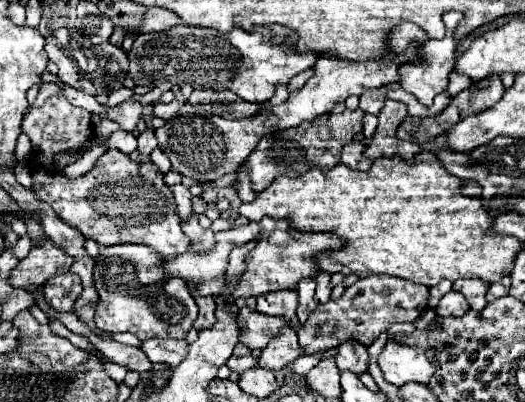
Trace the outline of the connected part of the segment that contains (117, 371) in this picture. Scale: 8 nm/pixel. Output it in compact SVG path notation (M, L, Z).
M104 362L104 365L105 365L105 371L113 380L115 380L117 383L120 383L124 380L127 374L126 368L113 362L110 363Z

